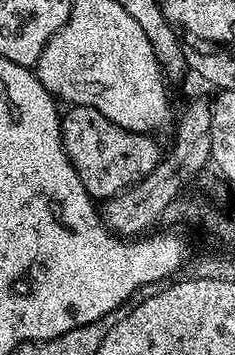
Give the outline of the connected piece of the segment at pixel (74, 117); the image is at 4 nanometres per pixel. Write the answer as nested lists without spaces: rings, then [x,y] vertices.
[[[76,105],[67,110],[62,113],[62,146],[66,148],[68,159],[72,167],[76,167],[76,175],[80,175],[80,183],[84,183],[90,197],[105,199],[115,197],[117,193],[123,193],[128,187],[140,183],[140,179],[147,177],[162,160],[163,150],[158,150],[157,143],[153,141],[155,138],[151,134],[128,131],[112,123],[112,119],[104,119],[100,111],[87,105]]]

